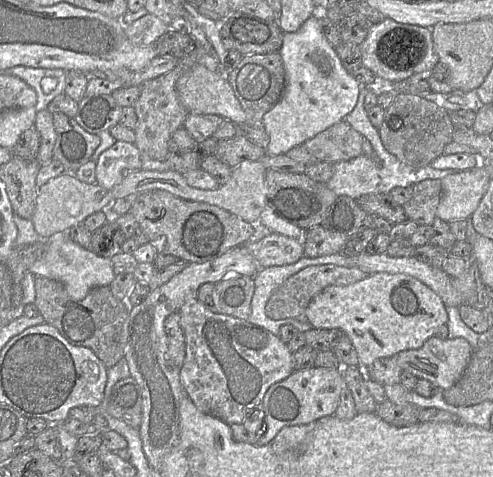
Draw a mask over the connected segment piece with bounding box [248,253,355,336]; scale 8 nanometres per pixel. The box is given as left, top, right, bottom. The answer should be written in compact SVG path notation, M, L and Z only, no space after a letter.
M342 253L331 254L309 258L301 257L297 262L284 266L271 266L260 269L253 280L255 283L255 291L251 301L251 314L248 319L250 323L256 324L270 331L276 336L280 336L280 328L283 325L292 325L298 331L307 332L312 329L310 322L301 322L294 318L284 318L281 320L273 320L266 314L266 304L273 293L282 285L289 277L299 272L303 268L315 265L333 264L344 267L354 267L354 257L347 257Z

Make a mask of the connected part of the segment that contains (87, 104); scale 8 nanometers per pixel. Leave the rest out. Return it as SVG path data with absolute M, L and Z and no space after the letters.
M111 95L85 96L78 102L74 119L87 132L99 134L119 124L121 110Z

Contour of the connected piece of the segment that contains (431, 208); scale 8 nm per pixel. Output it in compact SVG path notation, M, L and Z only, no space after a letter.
M424 180L413 185L412 198L403 205L407 220L419 226L432 225L442 195L441 180Z

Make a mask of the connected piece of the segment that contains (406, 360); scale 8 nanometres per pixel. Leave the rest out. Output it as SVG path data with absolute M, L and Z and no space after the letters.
M430 337L421 348L404 350L395 355L398 365L417 378L432 382L437 387L447 390L461 378L473 352L473 346L462 337L442 339Z

